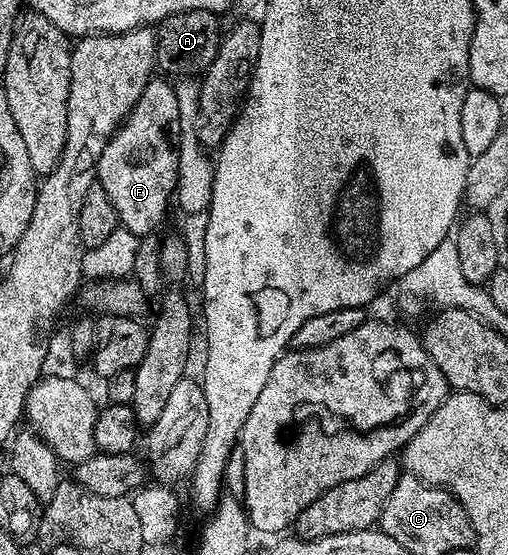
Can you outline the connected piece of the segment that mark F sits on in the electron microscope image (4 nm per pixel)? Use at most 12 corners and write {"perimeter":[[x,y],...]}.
{"perimeter":[[151,79],[96,184],[120,228],[156,234],[174,200],[176,88]]}

